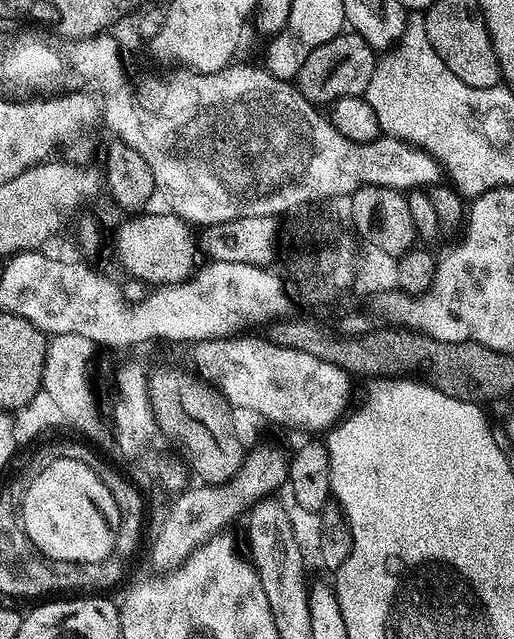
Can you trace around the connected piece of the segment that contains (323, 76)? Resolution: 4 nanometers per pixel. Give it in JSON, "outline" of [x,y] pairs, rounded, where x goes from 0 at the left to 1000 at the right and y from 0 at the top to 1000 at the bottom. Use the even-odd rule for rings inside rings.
{"outline":[[[689,49],[654,52],[638,56],[638,59],[638,64],[623,63],[611,74],[599,77],[593,100],[586,103],[578,122],[586,149],[593,149],[593,155],[601,155],[607,164],[615,167],[634,166],[638,161],[665,152],[706,152],[718,136],[718,124],[726,124],[726,111],[733,94],[732,78],[722,77],[718,67],[710,67],[710,61],[702,61],[702,55]]]}

